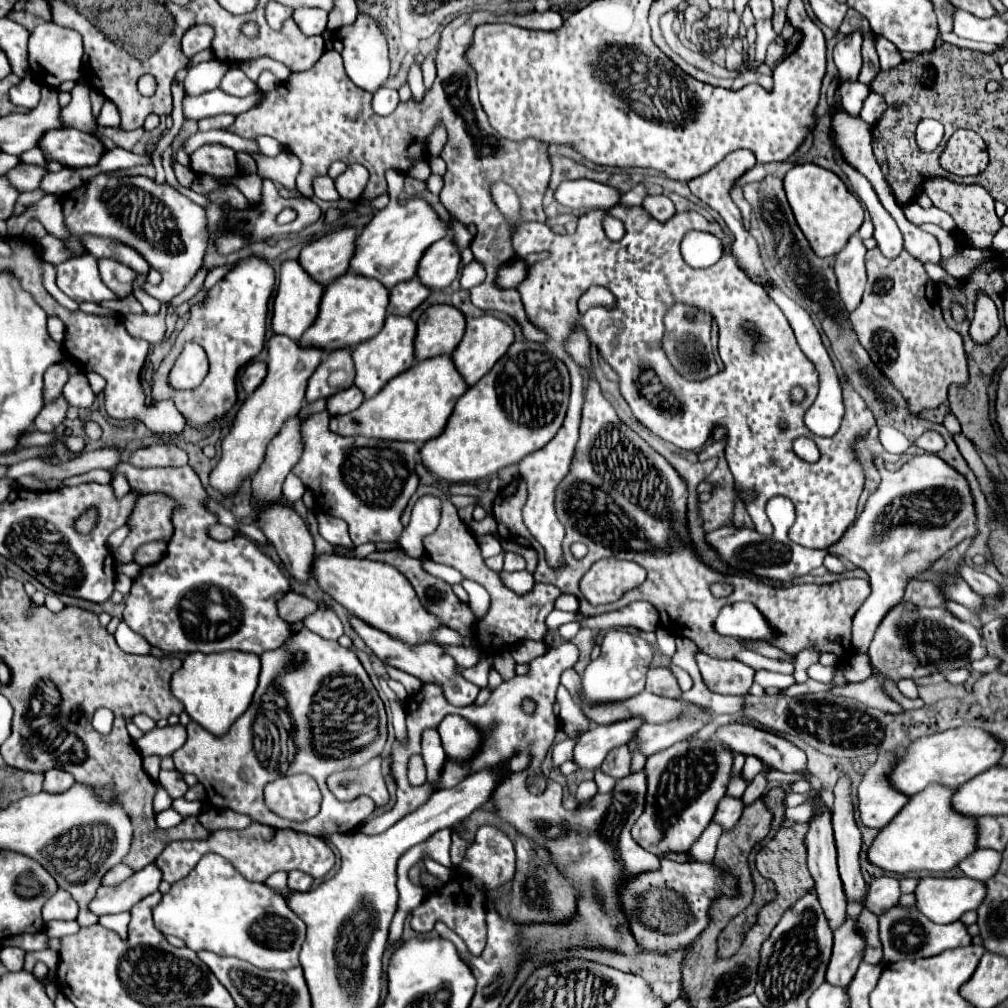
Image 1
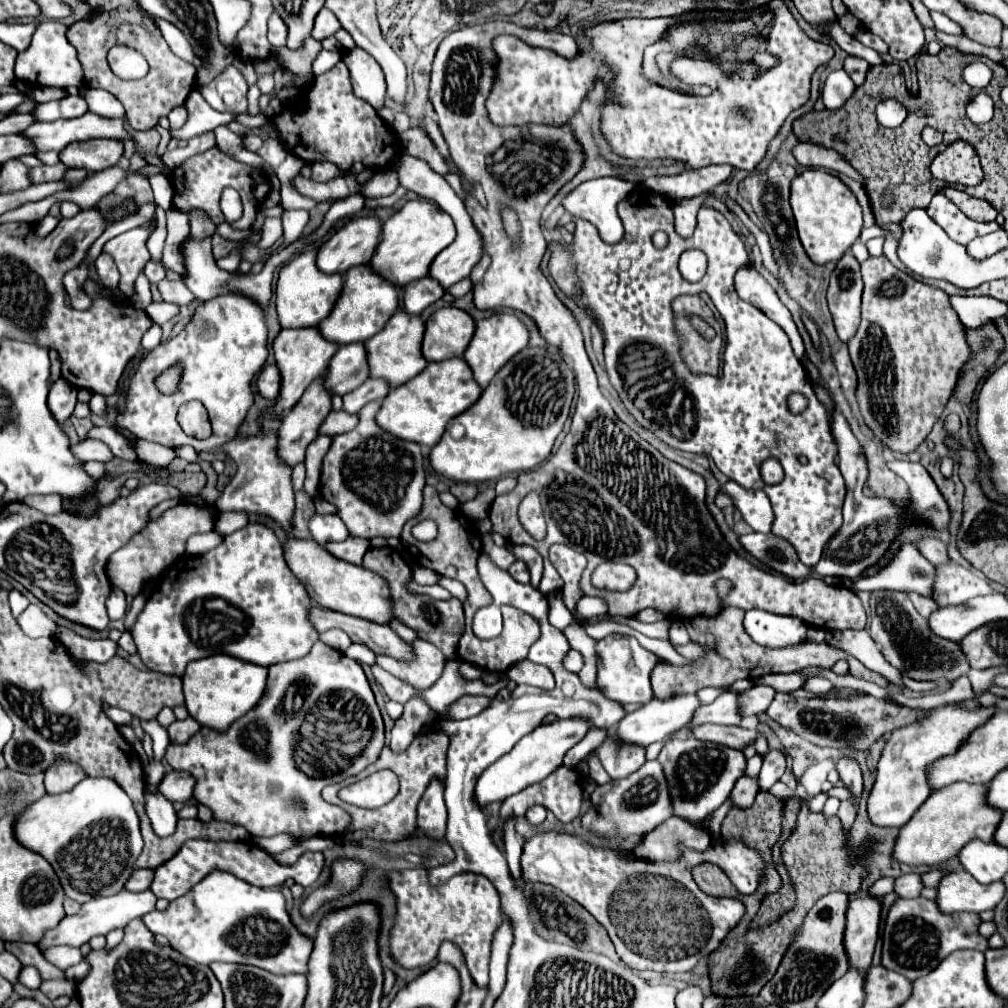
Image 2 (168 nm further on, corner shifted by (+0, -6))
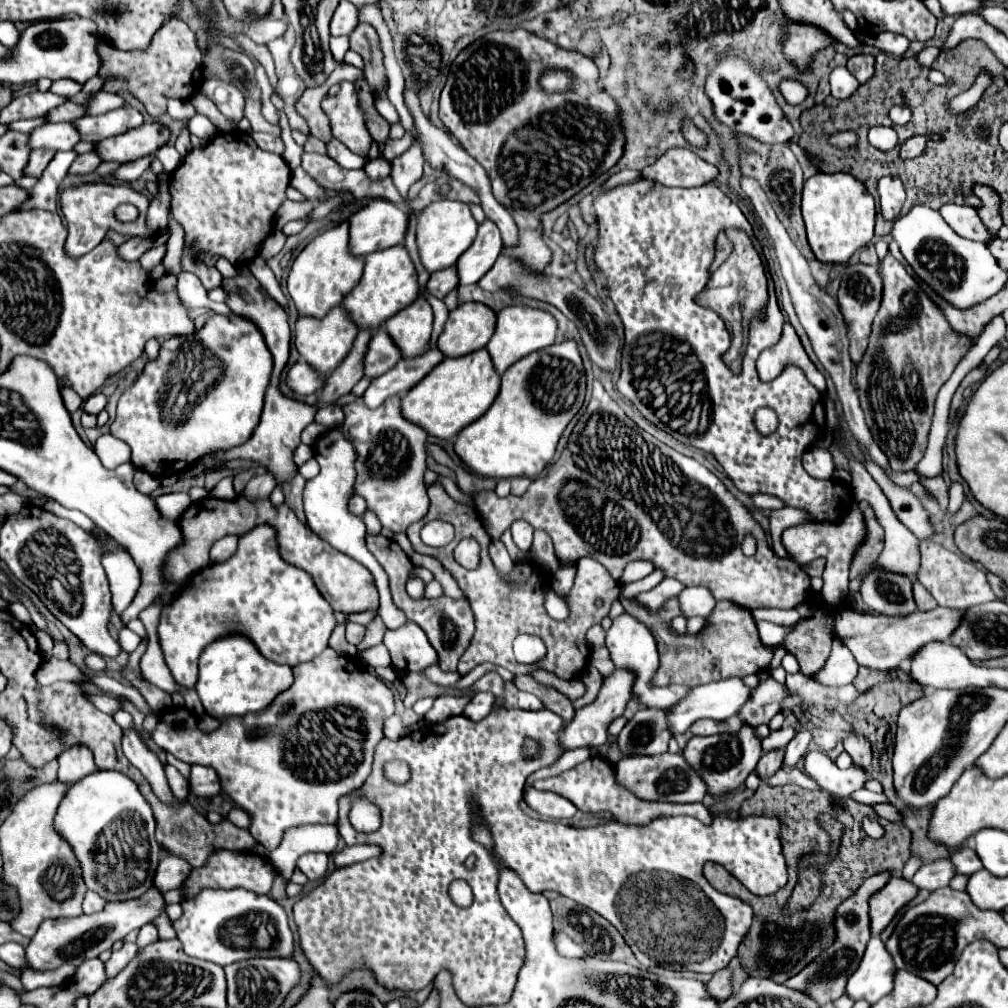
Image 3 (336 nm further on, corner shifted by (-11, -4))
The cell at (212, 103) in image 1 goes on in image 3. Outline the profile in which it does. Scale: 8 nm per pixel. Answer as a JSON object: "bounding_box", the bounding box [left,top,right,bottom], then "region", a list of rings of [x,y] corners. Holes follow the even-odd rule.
{"bounding_box":[174,127,192,155],"region":[[[182,127],[182,131],[180,131],[180,133],[178,133],[178,137],[176,137],[174,147],[178,149],[178,153],[180,153],[180,155],[186,155],[186,153],[192,149],[192,145],[190,145],[190,131],[188,131],[188,127]]]}

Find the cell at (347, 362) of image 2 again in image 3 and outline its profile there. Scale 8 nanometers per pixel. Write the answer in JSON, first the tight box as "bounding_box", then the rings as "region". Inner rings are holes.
{"bounding_box":[364,329,400,377],"region":[[[378,329],[372,335],[364,355],[364,377],[380,377],[384,371],[390,371],[398,361],[400,353],[396,353],[396,345],[388,341],[388,333],[384,333],[384,329]]]}

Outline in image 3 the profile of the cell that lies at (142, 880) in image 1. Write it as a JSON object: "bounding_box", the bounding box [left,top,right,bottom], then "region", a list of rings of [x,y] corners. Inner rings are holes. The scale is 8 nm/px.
{"bounding_box":[26,889,164,969],"region":[[[148,889],[142,897],[130,899],[130,901],[110,901],[106,907],[92,915],[80,915],[72,919],[46,919],[38,933],[32,937],[32,941],[26,947],[28,967],[32,969],[56,969],[60,965],[74,963],[80,965],[80,961],[98,957],[102,951],[110,949],[114,941],[124,939],[130,931],[140,929],[142,925],[154,921],[160,911],[164,909],[164,897],[158,889]]]}

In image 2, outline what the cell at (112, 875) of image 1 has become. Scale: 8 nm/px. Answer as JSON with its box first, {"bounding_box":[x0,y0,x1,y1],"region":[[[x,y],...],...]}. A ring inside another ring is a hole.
{"bounding_box":[125,869,153,891],"region":[[[135,869],[131,879],[125,883],[129,891],[147,891],[153,883],[153,869]]]}

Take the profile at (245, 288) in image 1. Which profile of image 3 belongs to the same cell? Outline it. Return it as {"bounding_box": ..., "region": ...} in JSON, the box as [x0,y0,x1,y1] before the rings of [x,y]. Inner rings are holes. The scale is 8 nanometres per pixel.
{"bounding_box":[110,313,274,477],"region":[[[236,313],[212,315],[200,331],[186,337],[170,337],[162,343],[160,355],[146,363],[136,383],[120,397],[118,415],[110,427],[110,433],[132,449],[132,463],[138,469],[148,471],[154,477],[180,473],[184,465],[192,465],[192,461],[198,461],[204,453],[212,449],[236,447],[252,435],[252,429],[260,421],[272,367],[274,361],[266,347],[264,335],[260,335],[260,329],[256,329],[250,319]],[[196,343],[218,359],[222,373],[212,385],[208,383],[208,375],[204,375],[202,387],[208,387],[204,389],[206,393],[196,401],[188,401],[186,381],[198,365],[196,353],[190,349],[196,347]],[[160,419],[178,421],[180,427],[160,427]]]}

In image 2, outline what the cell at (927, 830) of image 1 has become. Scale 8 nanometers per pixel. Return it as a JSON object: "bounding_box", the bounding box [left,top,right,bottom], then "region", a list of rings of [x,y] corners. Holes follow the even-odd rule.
{"bounding_box":[893,783,1003,867],"region":[[[969,783],[945,785],[933,791],[925,801],[925,807],[921,807],[921,811],[917,811],[917,815],[913,815],[913,819],[905,827],[901,827],[893,857],[907,865],[935,867],[955,857],[971,839],[981,839],[989,843],[995,835],[1001,815],[1003,811],[995,811],[995,807],[987,805],[987,787],[977,787]]]}

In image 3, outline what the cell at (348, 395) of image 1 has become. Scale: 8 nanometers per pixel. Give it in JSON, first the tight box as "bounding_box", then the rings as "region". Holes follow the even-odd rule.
{"bounding_box":[362,347,444,409],"region":[[[432,347],[428,353],[424,353],[424,357],[414,357],[412,361],[404,361],[404,359],[398,361],[388,373],[376,377],[370,383],[370,387],[362,395],[364,405],[370,409],[376,409],[382,405],[384,399],[398,395],[398,393],[406,393],[442,359],[444,355],[436,347]]]}

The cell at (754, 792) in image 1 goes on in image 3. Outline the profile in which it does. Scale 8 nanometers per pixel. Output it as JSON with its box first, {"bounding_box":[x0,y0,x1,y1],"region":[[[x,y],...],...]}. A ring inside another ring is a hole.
{"bounding_box":[784,729,812,767],"region":[[[800,729],[796,733],[796,737],[784,747],[784,765],[786,767],[794,767],[798,763],[798,759],[806,753],[810,739],[812,739],[812,735],[808,729]]]}

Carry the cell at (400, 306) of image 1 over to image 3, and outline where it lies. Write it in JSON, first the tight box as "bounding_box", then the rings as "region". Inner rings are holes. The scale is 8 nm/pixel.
{"bounding_box":[426,267,458,299],"region":[[[456,267],[452,269],[444,269],[444,271],[436,271],[430,275],[428,283],[426,283],[426,289],[430,295],[438,297],[438,299],[444,299],[452,289],[458,287],[458,273],[456,273]]]}

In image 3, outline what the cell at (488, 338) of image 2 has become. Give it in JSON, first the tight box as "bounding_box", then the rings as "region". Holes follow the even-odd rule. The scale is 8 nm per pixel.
{"bounding_box":[486,307,556,375],"region":[[[504,307],[498,313],[498,321],[496,321],[496,331],[492,335],[492,339],[488,341],[486,349],[492,357],[494,369],[498,375],[502,375],[510,365],[514,365],[518,359],[544,349],[548,345],[552,345],[556,339],[556,319],[540,309],[530,309],[530,307]]]}

